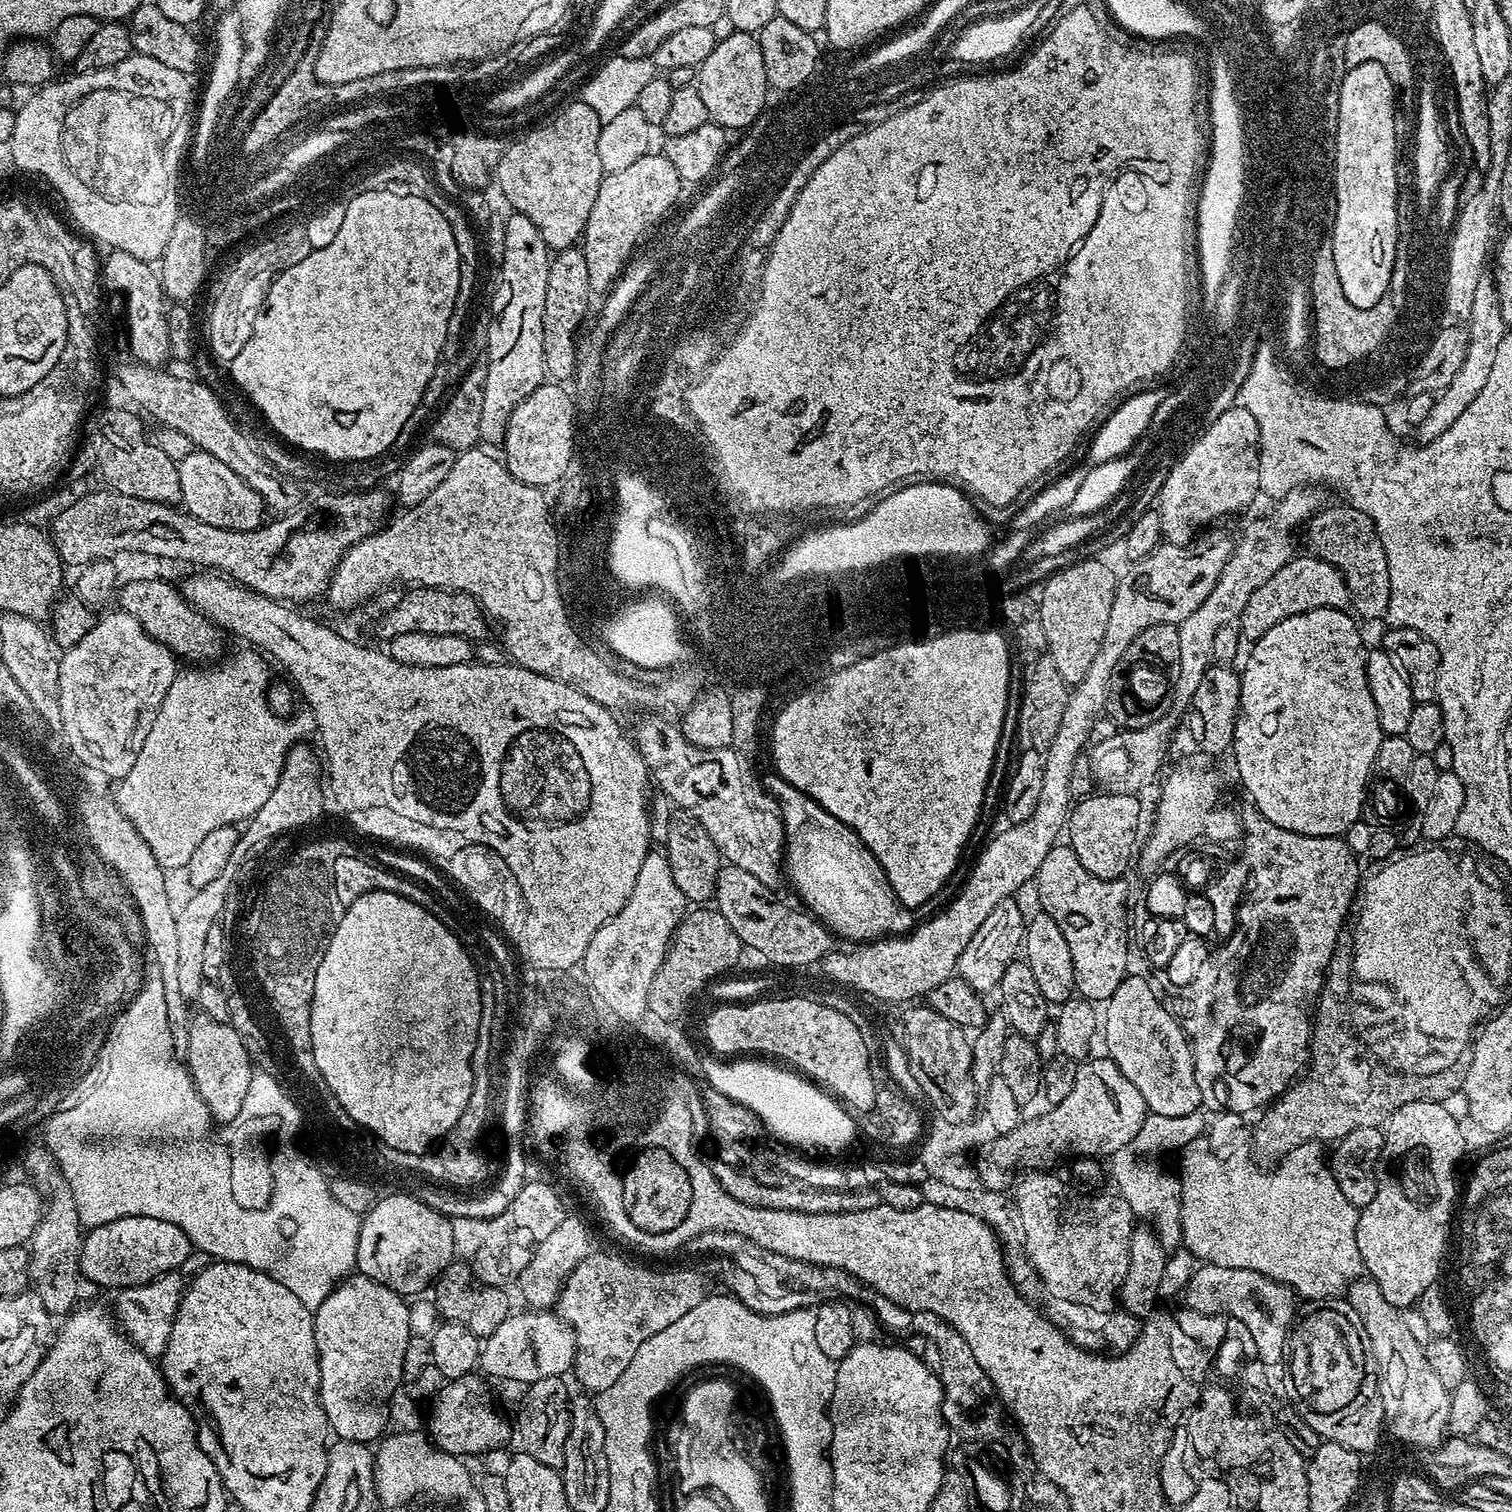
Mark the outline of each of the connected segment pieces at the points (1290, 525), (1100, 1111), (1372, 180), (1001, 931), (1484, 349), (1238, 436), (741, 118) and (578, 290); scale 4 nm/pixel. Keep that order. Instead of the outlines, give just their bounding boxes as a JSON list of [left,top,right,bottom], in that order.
[[1116,486,1322,796],[974,1058,1149,1193],[1333,62,1397,308],[955,898,1026,994],[1416,274,1506,443],[1160,420,1260,544],[695,31,770,130],[542,248,594,382]]

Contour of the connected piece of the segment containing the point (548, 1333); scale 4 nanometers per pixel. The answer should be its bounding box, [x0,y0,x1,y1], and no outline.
[479,1310,576,1386]

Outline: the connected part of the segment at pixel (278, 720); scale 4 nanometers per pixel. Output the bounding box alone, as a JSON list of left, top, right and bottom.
[115,651,310,870]

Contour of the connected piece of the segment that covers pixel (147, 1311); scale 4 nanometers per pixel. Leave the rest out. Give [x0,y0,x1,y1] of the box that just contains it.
[114,1271,186,1358]

